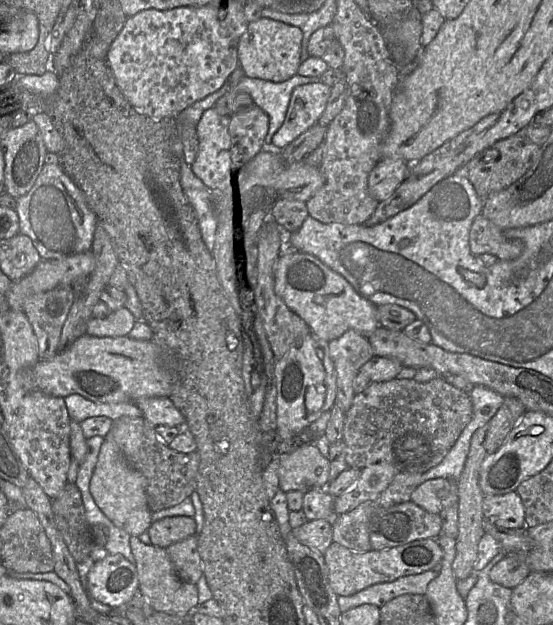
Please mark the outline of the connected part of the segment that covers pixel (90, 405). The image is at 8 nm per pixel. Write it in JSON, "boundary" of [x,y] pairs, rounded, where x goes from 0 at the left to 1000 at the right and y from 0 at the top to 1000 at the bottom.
{"boundary":[[[127,630],[116,642],[128,672],[146,675],[156,669],[193,666],[210,672],[221,666],[257,667],[257,658],[244,643],[175,645],[143,630]]]}

